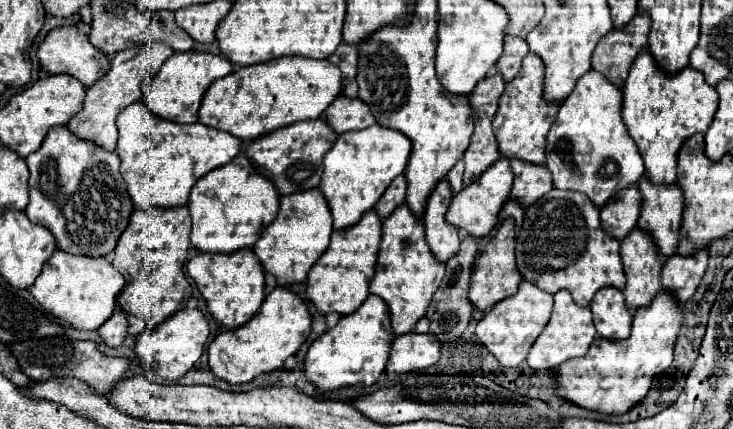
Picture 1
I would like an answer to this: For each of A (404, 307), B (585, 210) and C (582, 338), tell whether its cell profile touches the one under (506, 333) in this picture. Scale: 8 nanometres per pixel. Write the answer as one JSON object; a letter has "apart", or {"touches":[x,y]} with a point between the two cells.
{"A":"apart","B":{"touches":[537,286]},"C":{"touches":[541,330]}}

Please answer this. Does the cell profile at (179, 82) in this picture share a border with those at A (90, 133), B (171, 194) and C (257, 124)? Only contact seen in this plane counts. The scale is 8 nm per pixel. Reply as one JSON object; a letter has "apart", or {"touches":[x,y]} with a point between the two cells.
{"A":{"touches":[164,61]},"B":{"touches":[165,118]},"C":{"touches":[207,89]}}

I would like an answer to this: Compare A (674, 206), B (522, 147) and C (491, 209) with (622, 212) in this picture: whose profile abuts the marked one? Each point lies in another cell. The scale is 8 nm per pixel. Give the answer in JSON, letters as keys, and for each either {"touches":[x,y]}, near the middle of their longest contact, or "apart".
{"A":{"touches":[640,203]},"B":"apart","C":"apart"}

